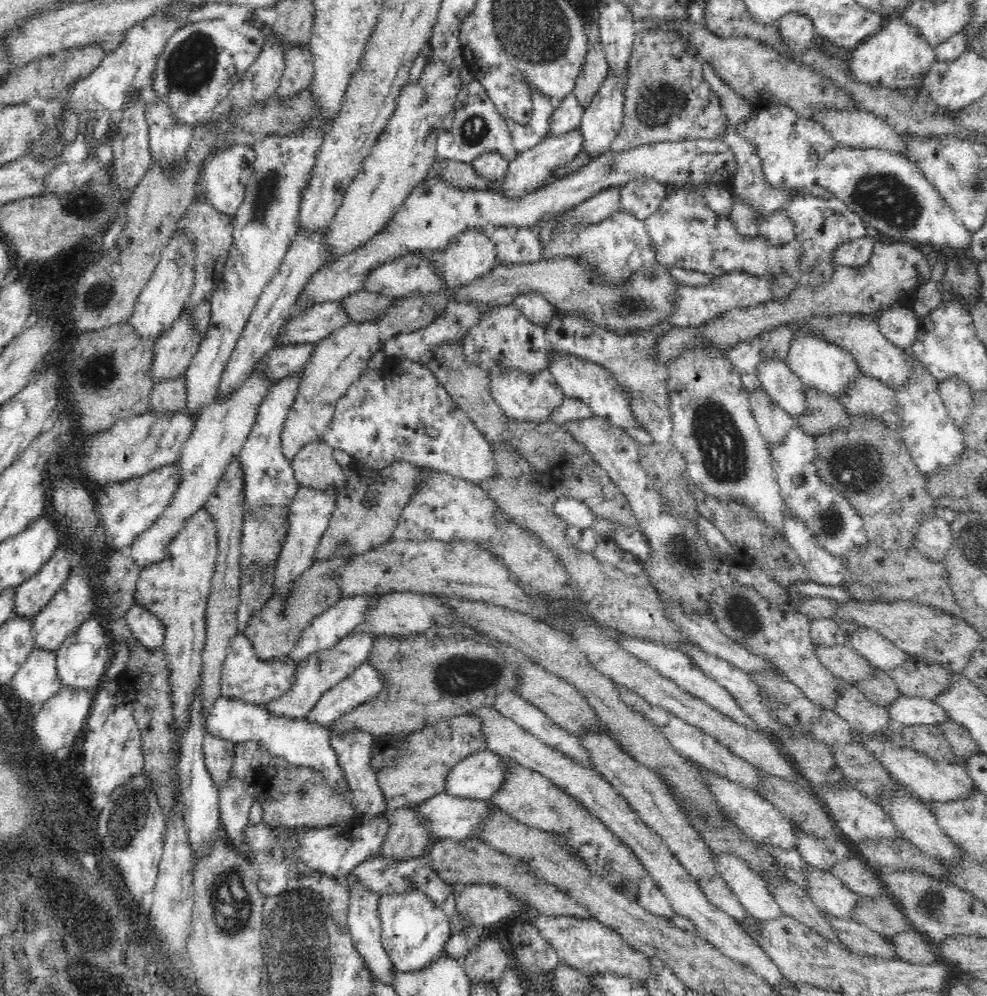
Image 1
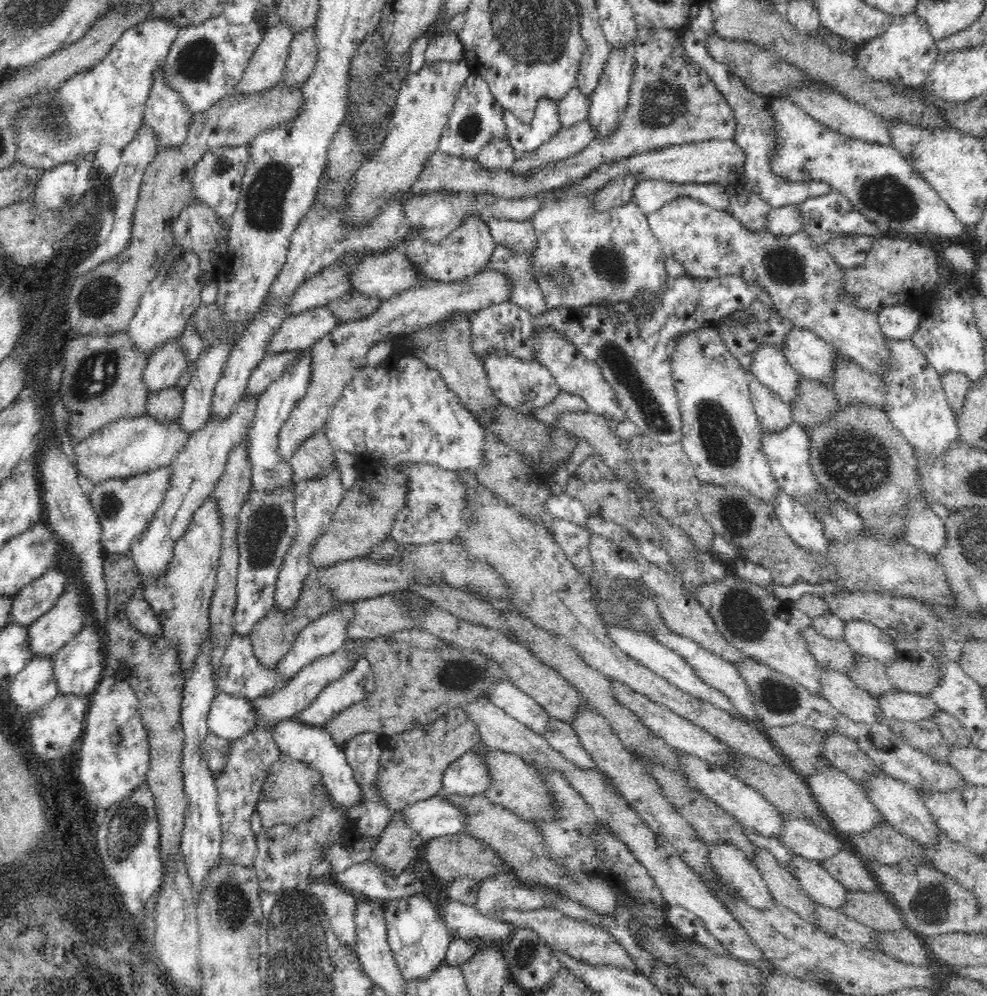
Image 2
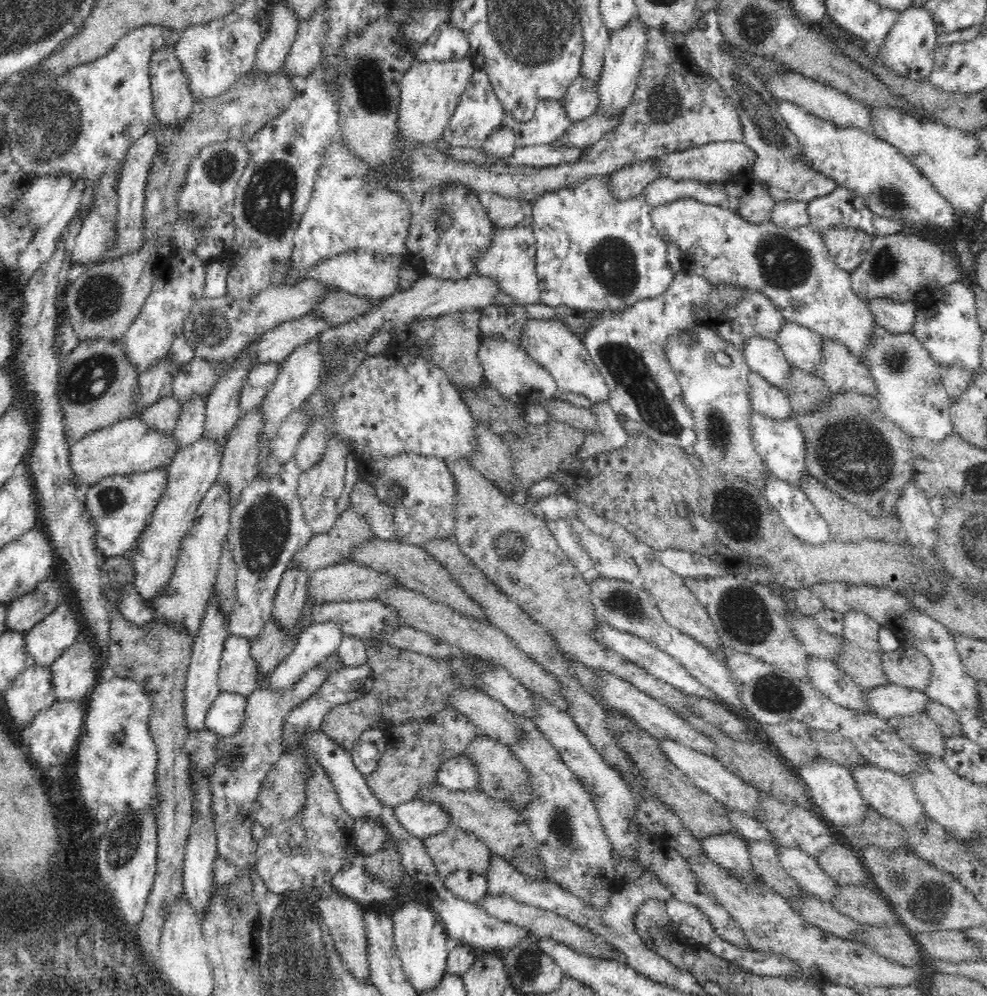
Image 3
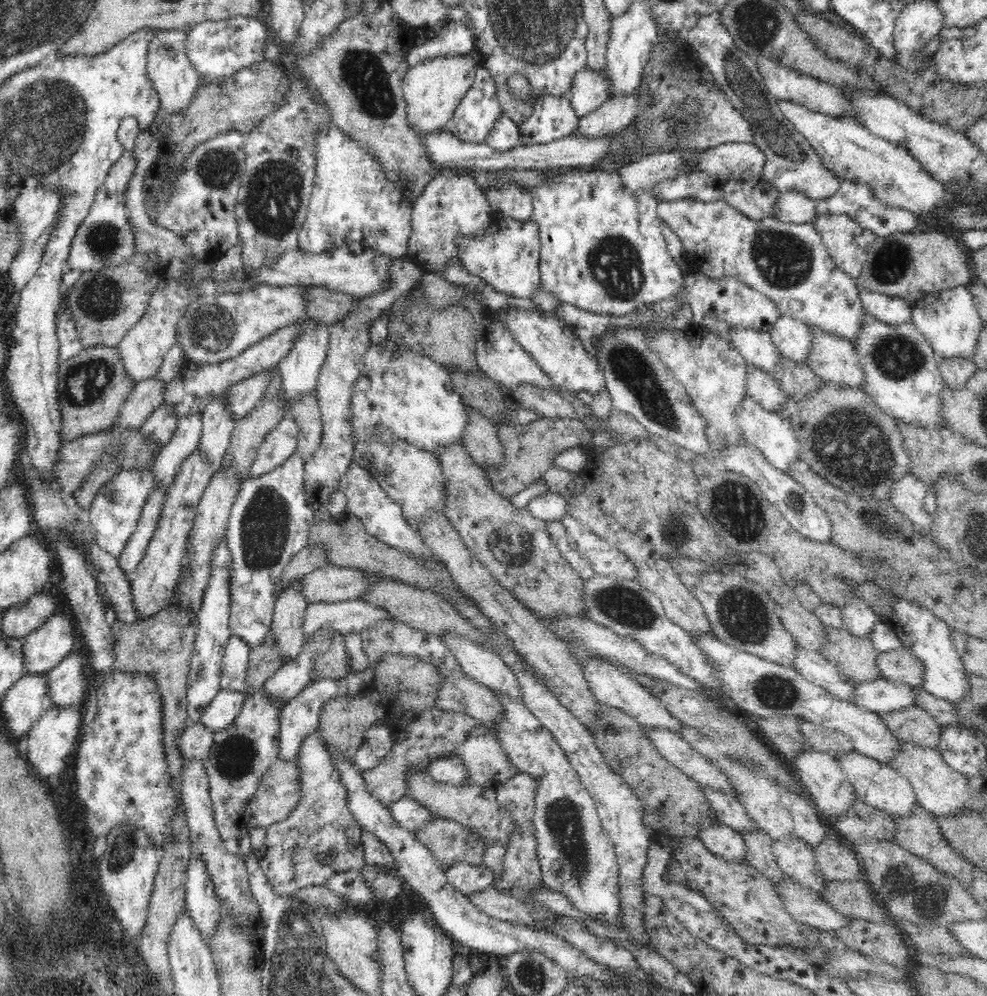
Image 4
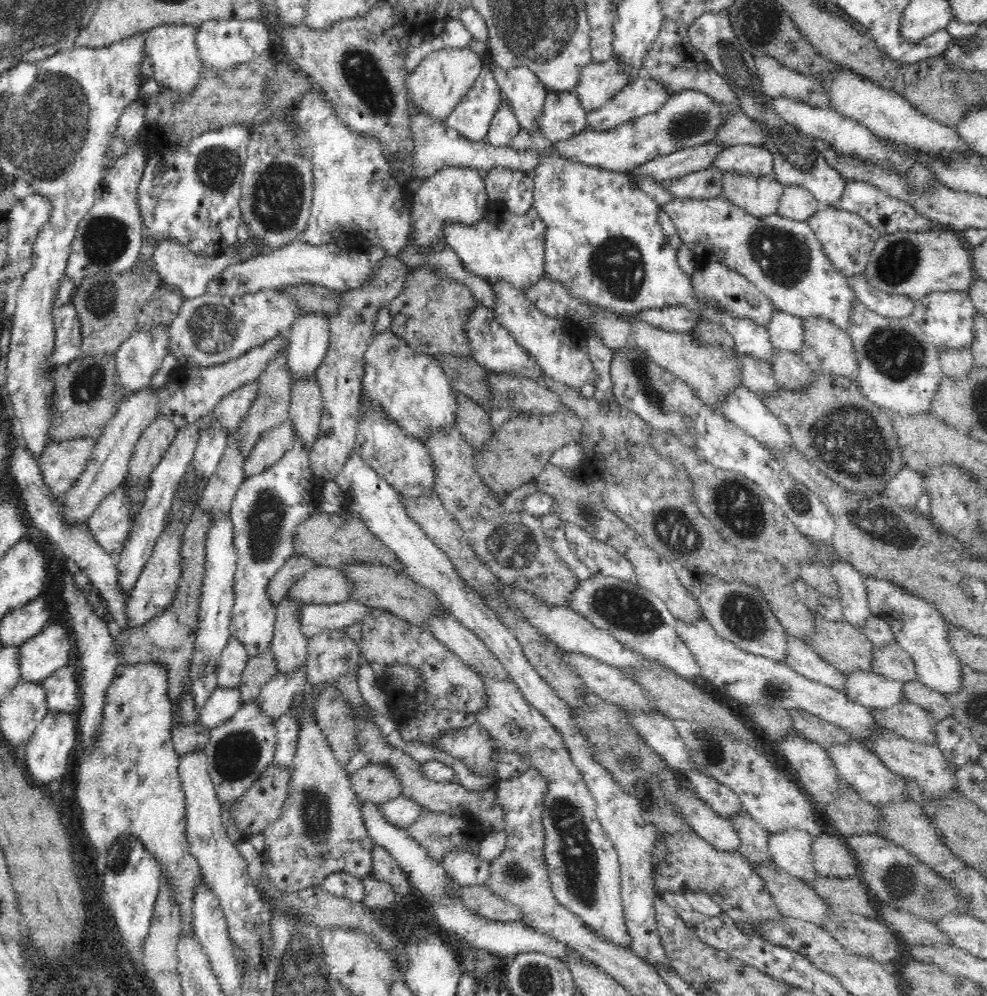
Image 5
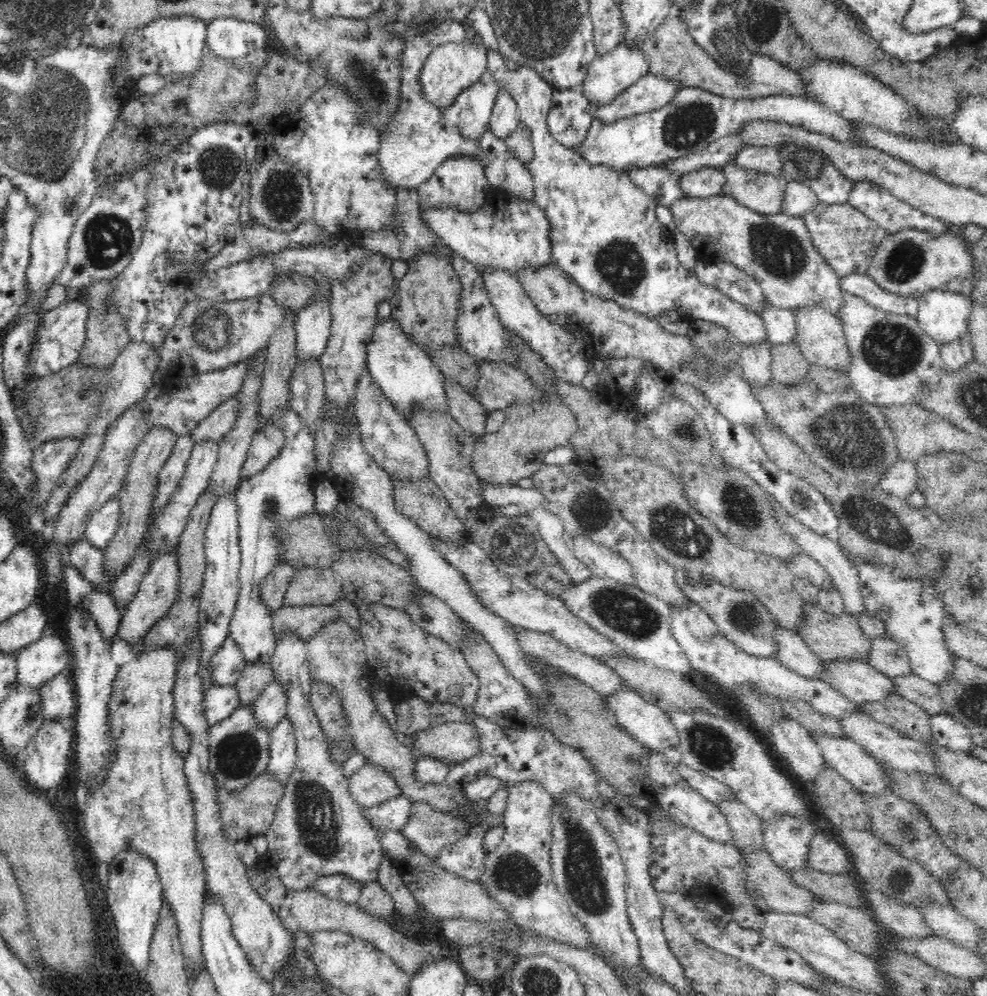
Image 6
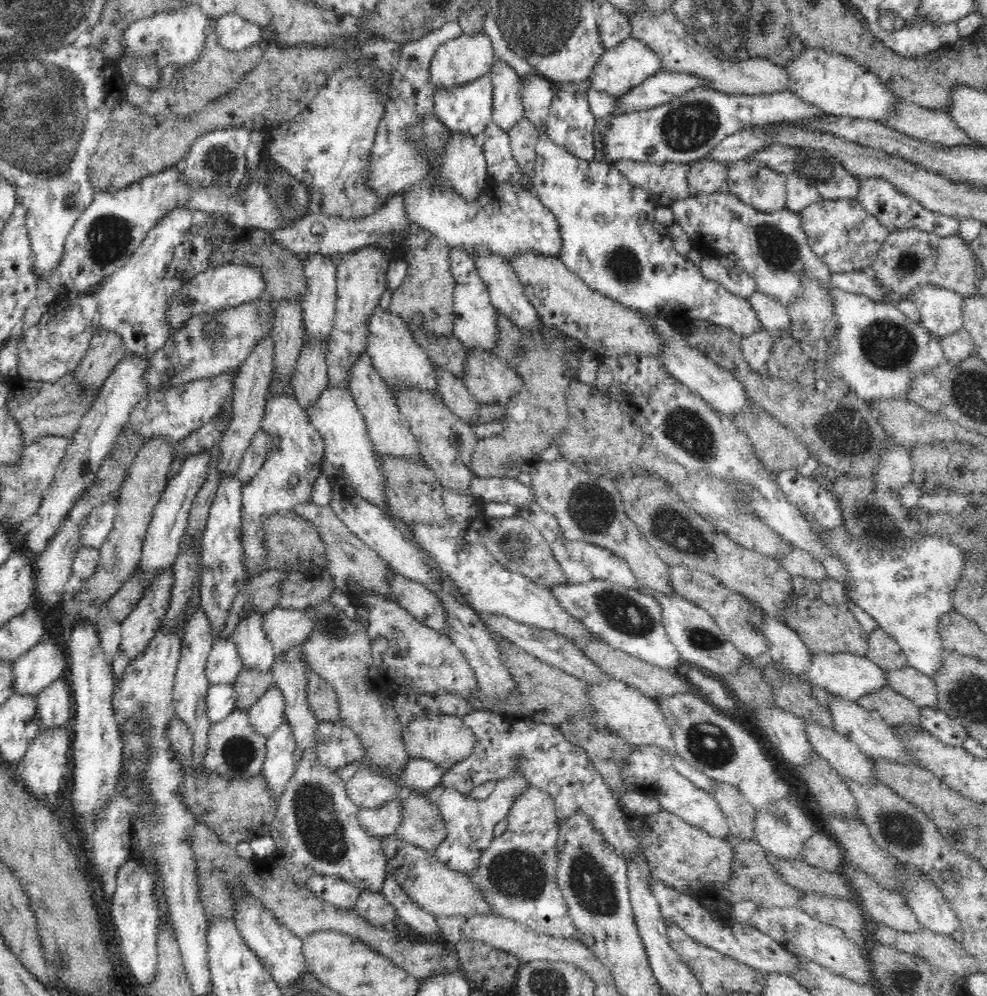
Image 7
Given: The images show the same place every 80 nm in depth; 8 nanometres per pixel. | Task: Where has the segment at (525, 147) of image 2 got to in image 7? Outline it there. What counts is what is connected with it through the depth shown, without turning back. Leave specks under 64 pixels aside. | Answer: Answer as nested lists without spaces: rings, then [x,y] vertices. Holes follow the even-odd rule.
[[[566,83],[554,93],[547,116],[547,131],[556,145],[564,146],[565,150],[581,160],[594,161],[596,147],[594,147],[593,130],[596,121],[590,110],[587,92],[580,91],[580,85]]]

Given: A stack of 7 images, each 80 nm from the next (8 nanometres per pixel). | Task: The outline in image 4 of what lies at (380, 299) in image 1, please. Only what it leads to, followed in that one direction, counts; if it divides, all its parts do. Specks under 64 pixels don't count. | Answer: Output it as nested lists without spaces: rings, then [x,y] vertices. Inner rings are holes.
[[[307,286],[305,300],[305,318],[324,322],[327,326],[342,322],[359,305],[358,297],[314,286]]]

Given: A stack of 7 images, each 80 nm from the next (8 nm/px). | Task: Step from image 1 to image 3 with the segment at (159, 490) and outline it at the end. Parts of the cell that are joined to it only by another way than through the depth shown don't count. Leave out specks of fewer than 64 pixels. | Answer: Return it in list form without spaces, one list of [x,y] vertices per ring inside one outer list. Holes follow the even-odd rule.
[[[158,468],[108,476],[89,487],[85,504],[90,511],[90,523],[96,527],[96,546],[105,557],[122,556],[137,542],[166,490],[168,476],[169,471]]]

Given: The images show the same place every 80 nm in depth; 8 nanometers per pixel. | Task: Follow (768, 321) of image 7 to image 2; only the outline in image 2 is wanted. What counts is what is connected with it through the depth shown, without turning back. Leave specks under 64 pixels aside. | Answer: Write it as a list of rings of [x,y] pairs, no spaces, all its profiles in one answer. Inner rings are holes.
[[[793,327],[782,351],[800,377],[832,387],[830,380],[840,355],[829,342],[811,330]]]

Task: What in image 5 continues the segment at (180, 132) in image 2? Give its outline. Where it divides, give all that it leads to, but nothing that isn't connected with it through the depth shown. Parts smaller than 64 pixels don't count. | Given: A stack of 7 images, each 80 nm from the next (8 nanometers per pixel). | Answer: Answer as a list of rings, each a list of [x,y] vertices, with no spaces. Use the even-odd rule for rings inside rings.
[[[160,24],[146,31],[144,56],[140,64],[140,73],[145,78],[154,78],[159,90],[171,90],[179,96],[190,94],[200,82],[203,62],[198,58],[197,51],[198,25],[190,24]]]

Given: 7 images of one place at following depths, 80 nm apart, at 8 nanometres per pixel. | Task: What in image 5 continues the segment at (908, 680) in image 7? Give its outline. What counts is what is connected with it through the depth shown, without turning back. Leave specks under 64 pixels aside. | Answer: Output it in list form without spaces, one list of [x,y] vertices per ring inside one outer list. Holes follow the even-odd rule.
[[[918,680],[905,683],[905,699],[907,702],[919,705],[926,710],[936,722],[953,717],[952,706],[949,705],[944,695],[924,686]]]

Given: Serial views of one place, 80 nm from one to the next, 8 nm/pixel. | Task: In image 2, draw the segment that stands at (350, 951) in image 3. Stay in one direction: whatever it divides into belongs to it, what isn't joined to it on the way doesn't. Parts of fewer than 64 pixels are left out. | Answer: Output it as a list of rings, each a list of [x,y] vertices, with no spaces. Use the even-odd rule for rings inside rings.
[[[316,881],[307,885],[306,891],[315,895],[325,909],[334,934],[350,951],[355,952],[356,901],[352,893],[334,881]]]

